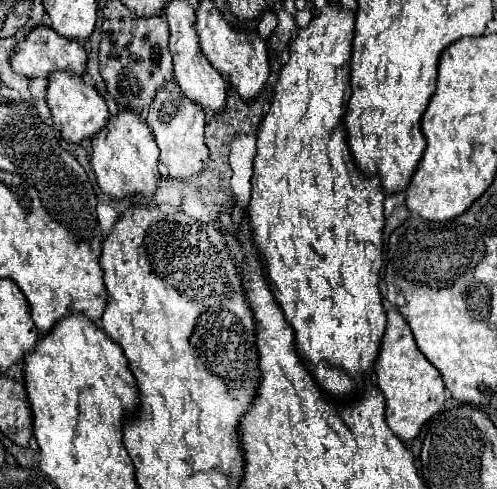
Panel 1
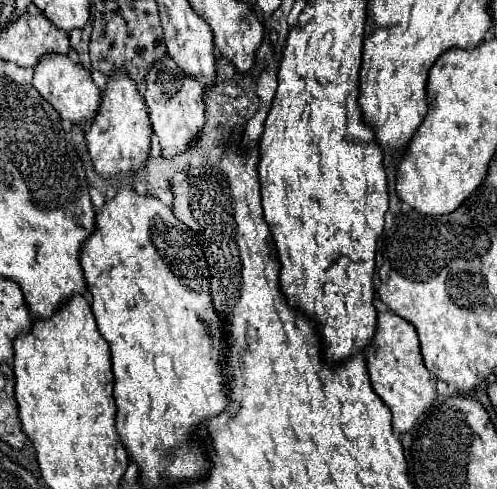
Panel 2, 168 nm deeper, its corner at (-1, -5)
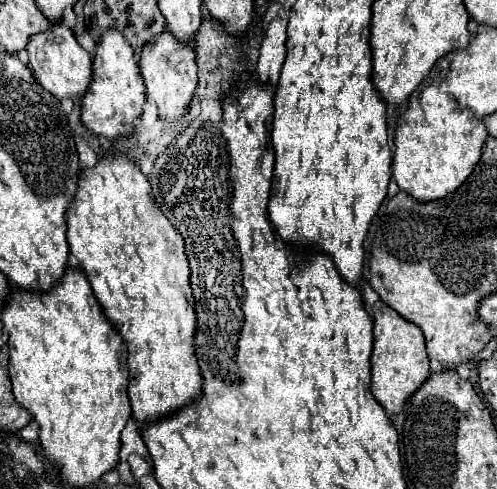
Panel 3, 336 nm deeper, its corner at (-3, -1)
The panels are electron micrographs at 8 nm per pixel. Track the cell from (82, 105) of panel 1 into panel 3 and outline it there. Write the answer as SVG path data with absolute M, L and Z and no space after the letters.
M55 23L47 33L37 33L37 37L31 37L27 43L27 53L29 53L29 69L33 77L49 89L59 101L63 99L81 99L85 97L89 85L91 85L91 57L89 53L77 43L75 35L71 29L67 29L61 23Z

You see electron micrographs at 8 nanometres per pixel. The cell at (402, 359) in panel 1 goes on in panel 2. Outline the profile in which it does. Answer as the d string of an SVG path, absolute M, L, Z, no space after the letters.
M391 311L377 313L377 331L367 345L365 357L373 391L393 413L393 429L407 433L437 397L437 377L423 363L415 327Z

